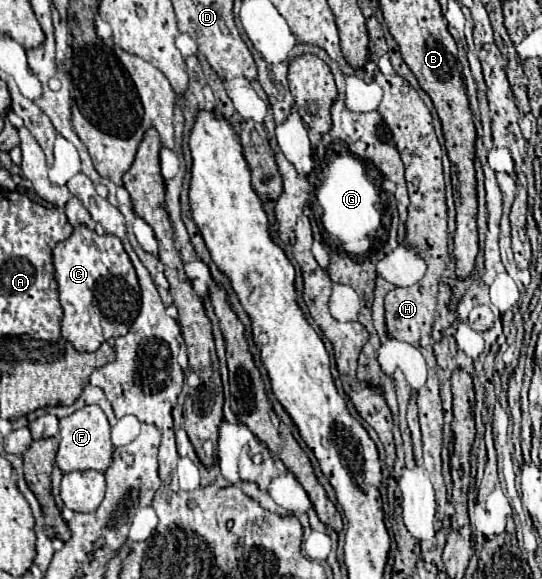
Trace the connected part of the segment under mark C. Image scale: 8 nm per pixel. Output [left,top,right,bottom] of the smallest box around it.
[53,224,141,352]

